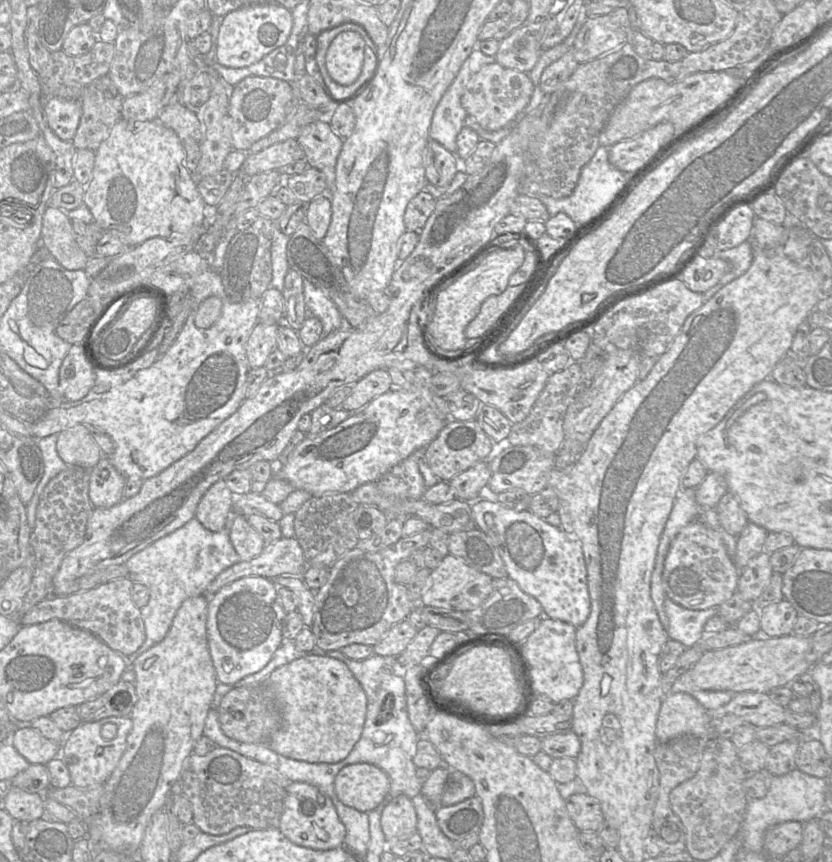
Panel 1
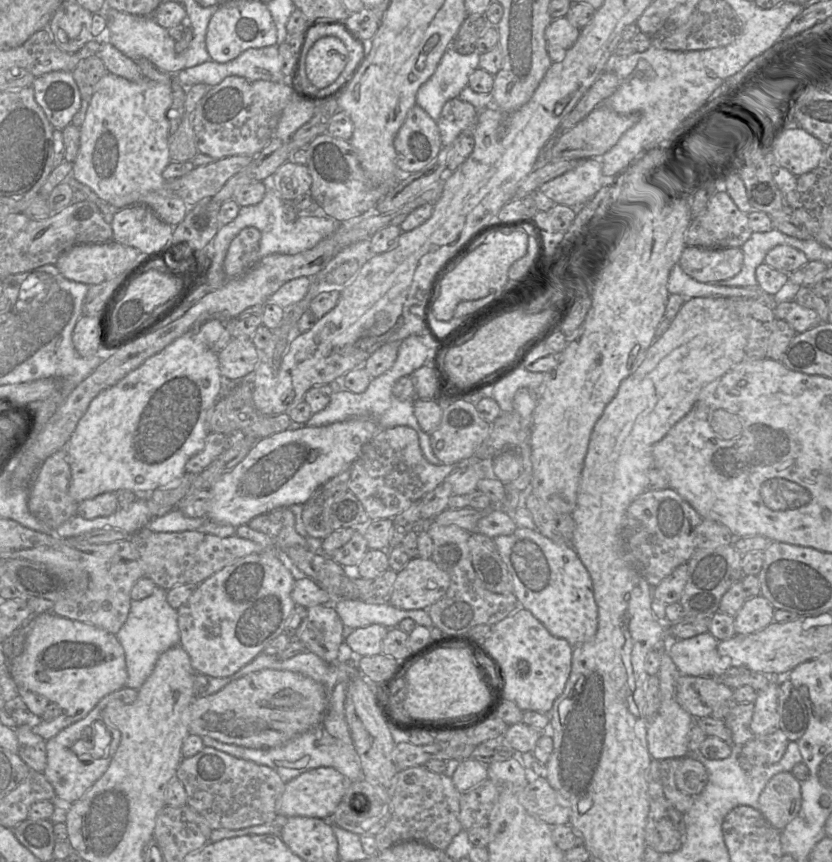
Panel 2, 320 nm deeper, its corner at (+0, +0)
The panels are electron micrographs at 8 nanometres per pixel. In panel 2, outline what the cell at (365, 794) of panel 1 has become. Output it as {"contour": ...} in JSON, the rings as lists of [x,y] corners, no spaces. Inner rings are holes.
{"contour":[[[319,767],[303,772],[285,784],[284,791],[276,802],[276,813],[279,818],[314,817],[328,819],[342,800],[349,785],[348,779],[331,767]]]}

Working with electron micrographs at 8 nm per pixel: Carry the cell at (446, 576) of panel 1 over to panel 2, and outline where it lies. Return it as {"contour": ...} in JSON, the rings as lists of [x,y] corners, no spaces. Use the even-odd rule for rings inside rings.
{"contour":[[[412,558],[406,567],[397,573],[388,603],[402,610],[427,609],[440,600],[450,585],[449,575],[430,558]]]}

